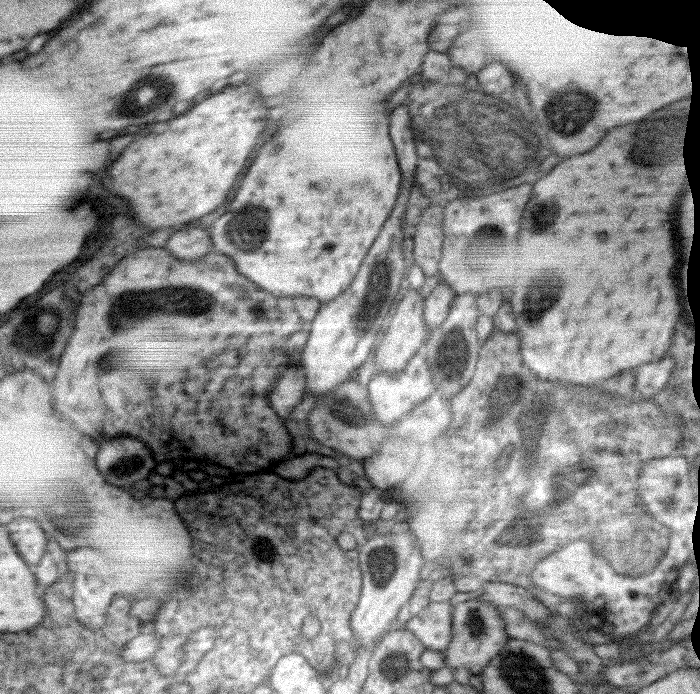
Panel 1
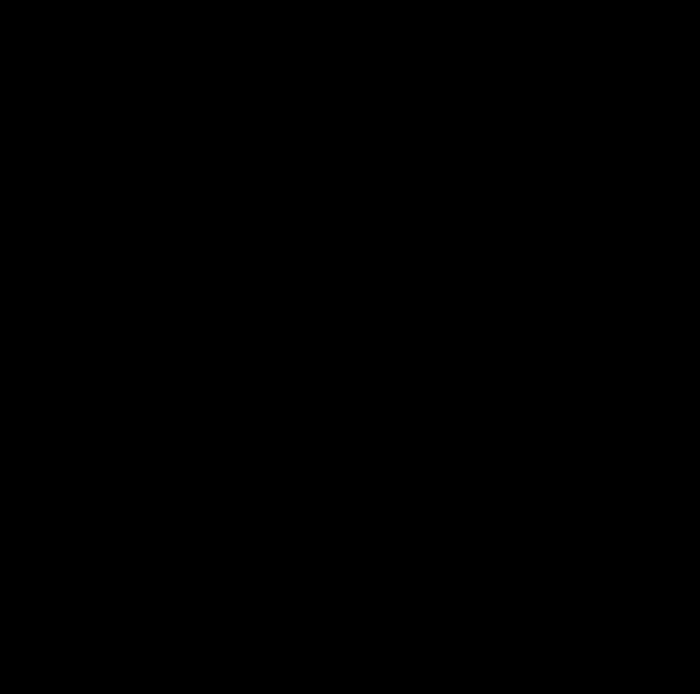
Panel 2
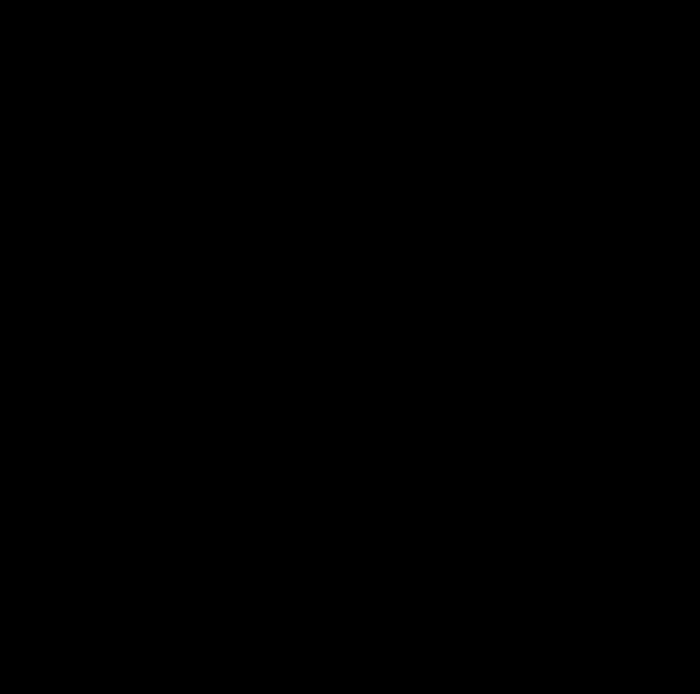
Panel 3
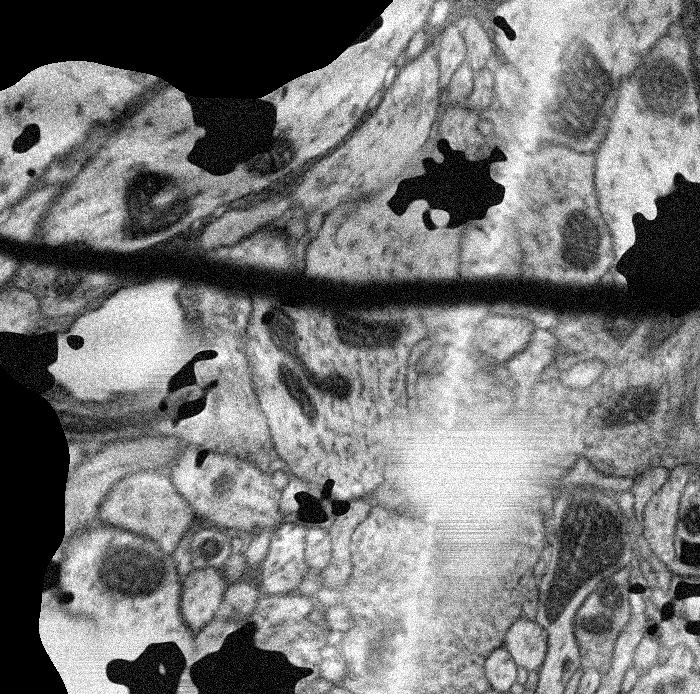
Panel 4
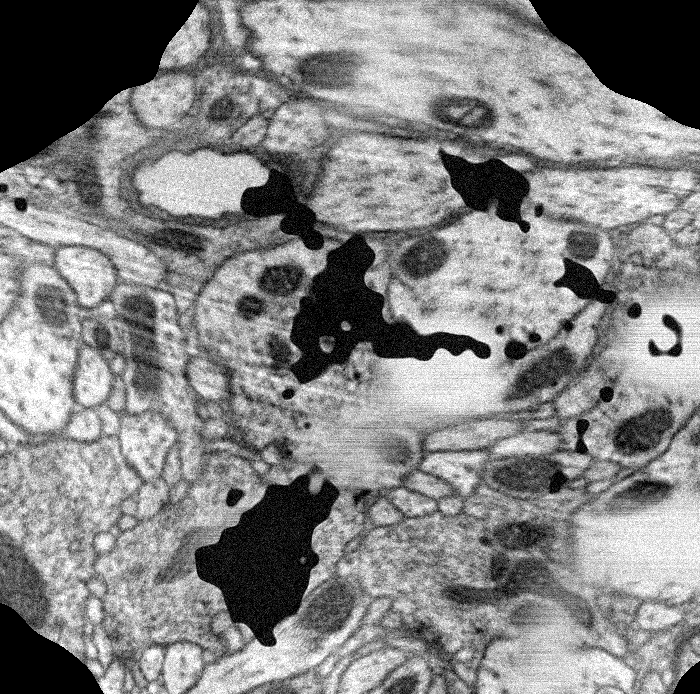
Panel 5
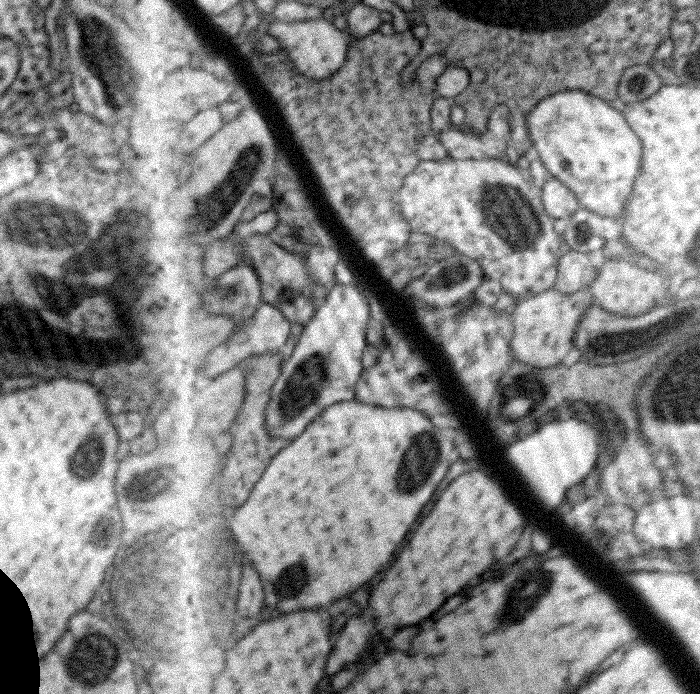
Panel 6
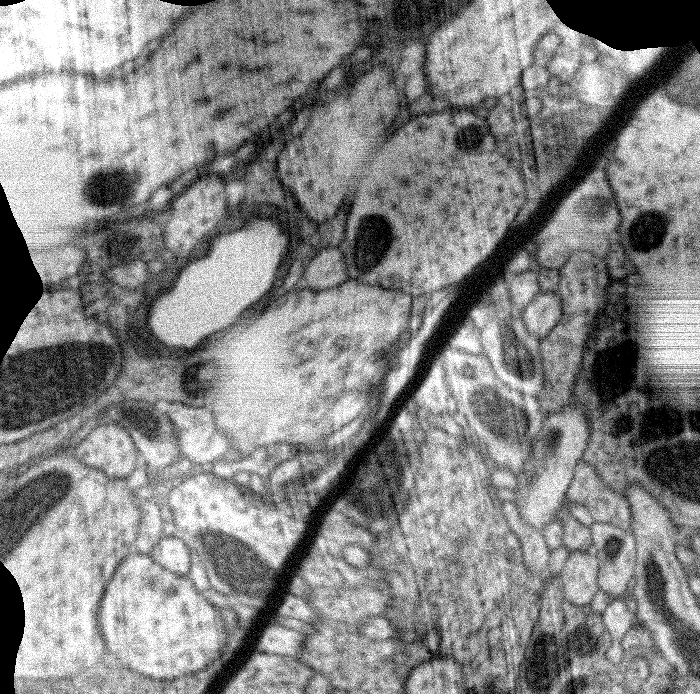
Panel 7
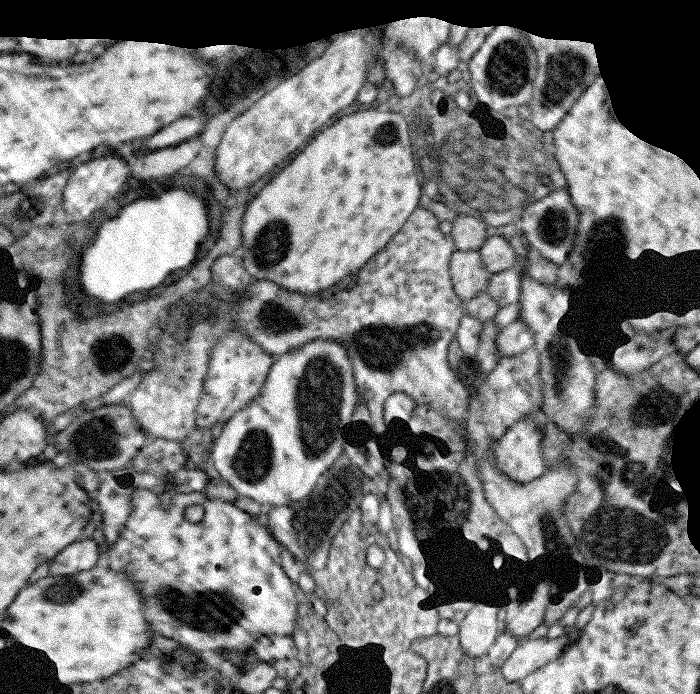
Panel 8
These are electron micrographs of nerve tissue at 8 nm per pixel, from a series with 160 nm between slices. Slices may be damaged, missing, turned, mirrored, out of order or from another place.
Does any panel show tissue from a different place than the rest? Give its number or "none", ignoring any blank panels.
none

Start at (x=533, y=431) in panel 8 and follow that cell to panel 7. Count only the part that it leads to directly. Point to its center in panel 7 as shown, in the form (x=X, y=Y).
(x=540, y=491)

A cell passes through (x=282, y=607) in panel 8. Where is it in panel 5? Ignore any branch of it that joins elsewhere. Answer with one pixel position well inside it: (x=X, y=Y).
(x=153, y=351)

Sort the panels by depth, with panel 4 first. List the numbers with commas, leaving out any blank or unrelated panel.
4, 5, 1, 6, 7, 8

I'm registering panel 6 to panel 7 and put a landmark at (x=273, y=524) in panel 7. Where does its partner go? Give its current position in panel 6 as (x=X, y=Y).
(x=450, y=238)

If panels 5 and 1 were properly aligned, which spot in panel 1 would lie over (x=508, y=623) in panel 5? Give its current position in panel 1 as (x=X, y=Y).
(x=534, y=520)

